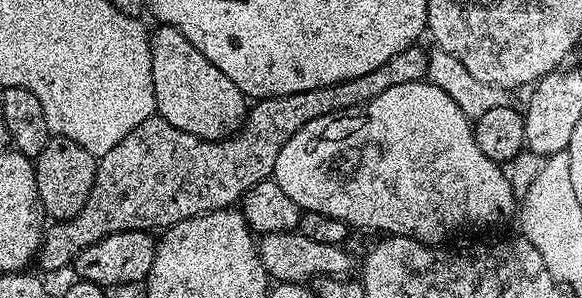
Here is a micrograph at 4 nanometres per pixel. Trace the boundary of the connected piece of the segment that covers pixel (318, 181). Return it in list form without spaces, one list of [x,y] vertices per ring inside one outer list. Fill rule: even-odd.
[[[427,80],[417,82],[405,82],[401,86],[389,86],[385,94],[377,94],[369,102],[359,104],[356,108],[346,108],[343,112],[334,112],[321,118],[313,118],[285,146],[281,146],[281,154],[277,154],[275,163],[275,175],[273,177],[277,186],[297,202],[297,206],[303,212],[316,212],[317,214],[329,214],[329,218],[341,218],[352,229],[368,228],[371,232],[383,232],[387,236],[412,236],[414,240],[421,241],[422,244],[432,246],[442,245],[450,238],[454,232],[459,232],[462,228],[487,228],[490,224],[499,224],[502,220],[507,220],[516,215],[517,199],[510,186],[510,178],[505,171],[504,165],[493,162],[481,154],[481,146],[477,146],[475,141],[475,130],[472,121],[468,119],[457,102],[445,91],[431,84]]]

